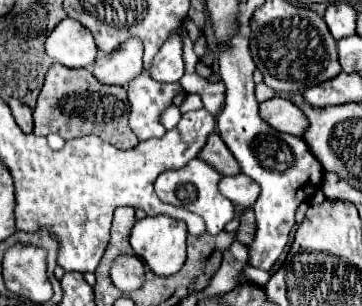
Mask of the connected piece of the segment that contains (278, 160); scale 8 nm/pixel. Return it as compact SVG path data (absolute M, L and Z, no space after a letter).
M237 34L229 42L227 50L219 50L219 68L221 80L227 88L223 110L217 116L219 134L231 154L237 158L241 172L261 186L259 198L253 204L257 216L257 234L255 242L249 246L249 264L263 270L271 270L289 240L289 232L295 226L295 210L299 202L309 198L309 194L299 194L299 190L311 182L311 190L315 192L321 186L323 168L319 166L319 160L311 154L303 138L283 134L267 126L267 122L263 122L263 118L259 116L259 104L255 100L253 82L255 64L249 54L249 42L245 36Z

